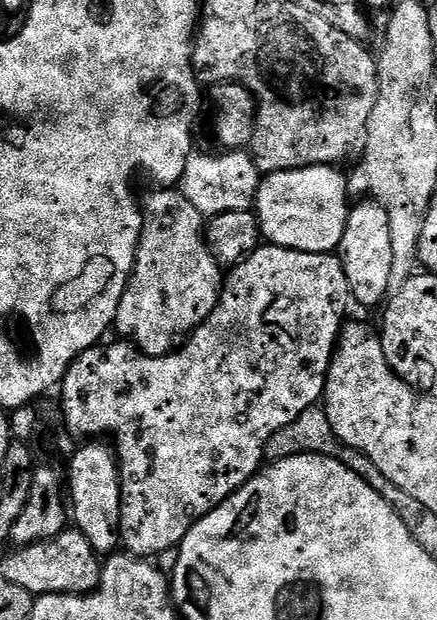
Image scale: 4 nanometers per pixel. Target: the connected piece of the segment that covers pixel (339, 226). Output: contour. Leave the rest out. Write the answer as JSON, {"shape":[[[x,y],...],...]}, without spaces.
{"shape":[[[333,165],[286,169],[261,178],[256,212],[269,244],[309,253],[334,253],[341,246],[352,201],[346,198],[346,177]]]}

